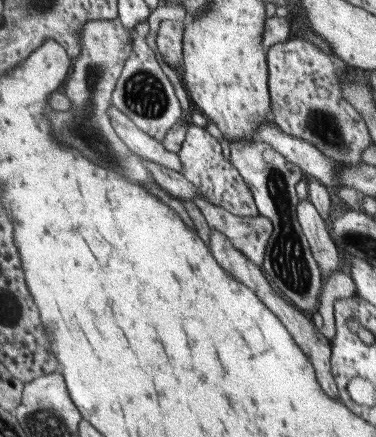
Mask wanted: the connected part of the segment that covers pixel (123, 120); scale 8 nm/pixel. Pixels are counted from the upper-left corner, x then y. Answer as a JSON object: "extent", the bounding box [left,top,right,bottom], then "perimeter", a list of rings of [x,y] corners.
{"extent":[109,106,182,171],"perimeter":[[[112,106],[109,115],[114,129],[132,153],[173,171],[182,171],[182,163],[178,155],[168,151],[160,141],[143,133],[124,113]]]}

